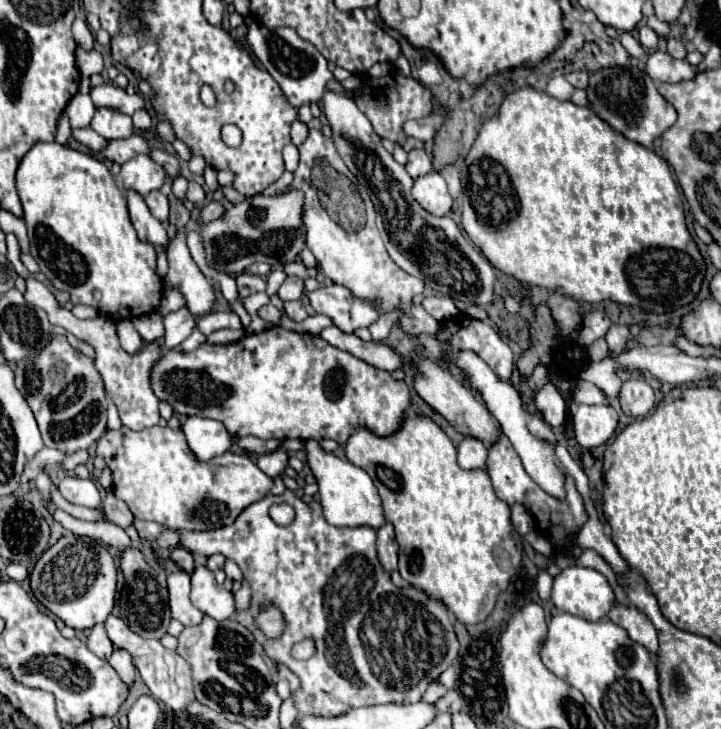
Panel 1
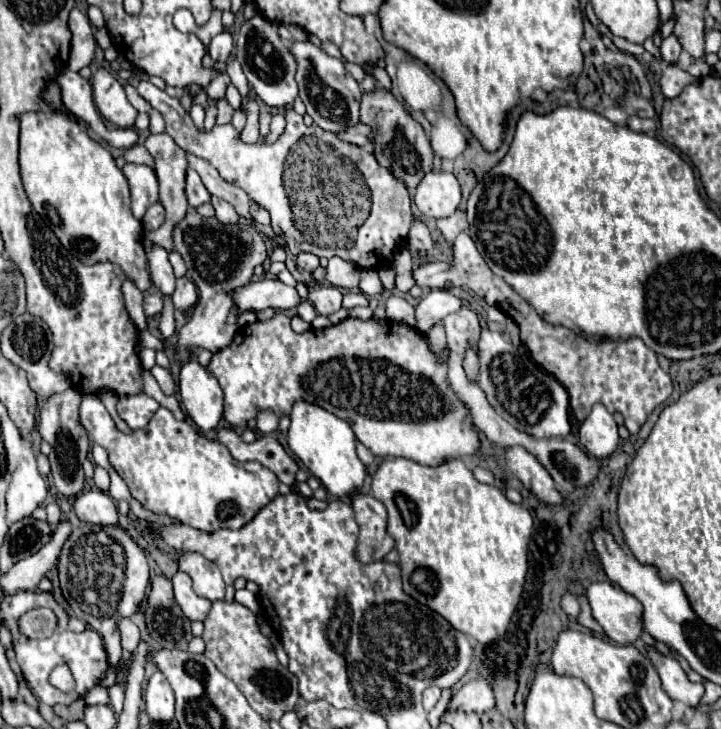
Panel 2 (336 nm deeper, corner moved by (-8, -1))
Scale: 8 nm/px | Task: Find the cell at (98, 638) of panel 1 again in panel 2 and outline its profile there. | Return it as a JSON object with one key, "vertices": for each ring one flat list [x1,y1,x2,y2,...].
{"vertices":[[123,618,119,622,119,630,121,630,121,644,123,644,123,658,129,660,131,654,135,652,137,644,139,644,139,628,129,620,129,618]]}

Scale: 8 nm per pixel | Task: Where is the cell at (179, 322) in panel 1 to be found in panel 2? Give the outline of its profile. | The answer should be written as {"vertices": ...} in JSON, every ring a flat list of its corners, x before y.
{"vertices":[[179,278,177,288,173,292,173,304,177,310,189,310,197,302,197,288,189,278]]}

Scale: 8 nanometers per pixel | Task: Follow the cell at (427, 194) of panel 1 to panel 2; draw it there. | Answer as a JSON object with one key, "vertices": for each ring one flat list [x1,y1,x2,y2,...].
{"vertices":[[429,172,417,186,415,204,423,216,447,218,461,202,461,188,449,172]]}

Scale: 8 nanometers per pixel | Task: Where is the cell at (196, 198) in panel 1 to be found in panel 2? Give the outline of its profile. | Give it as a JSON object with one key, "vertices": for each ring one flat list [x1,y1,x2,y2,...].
{"vertices":[[213,196,213,198,211,198,211,204,213,204,215,212,217,212,215,216,217,216,219,222,223,222,223,224,237,224,237,222,239,222,239,216,237,216,235,208,233,208,229,202,219,200,217,196]]}

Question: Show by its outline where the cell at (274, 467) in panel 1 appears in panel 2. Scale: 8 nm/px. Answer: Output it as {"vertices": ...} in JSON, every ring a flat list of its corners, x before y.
{"vertices":[[219,428,217,440,229,448,229,452,235,460,239,460,239,462,255,460,255,462,263,464,265,468,269,468,271,472,275,472,275,476,283,484,287,484,287,486,295,484,295,474,299,470,297,462,285,452,285,448,279,444,279,440,275,436,263,436,255,442,247,444,241,440,241,436,235,430]]}

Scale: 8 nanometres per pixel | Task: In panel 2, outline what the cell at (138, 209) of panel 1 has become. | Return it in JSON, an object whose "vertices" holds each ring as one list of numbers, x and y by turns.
{"vertices":[[153,246,147,250,147,260,149,260,153,284,161,290,163,296,171,296,175,290,175,274,169,264,167,252,159,246]]}

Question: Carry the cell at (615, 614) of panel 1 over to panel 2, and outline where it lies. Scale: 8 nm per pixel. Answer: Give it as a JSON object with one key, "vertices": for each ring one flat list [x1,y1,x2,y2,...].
{"vertices":[[647,648,647,650,649,650,649,660,657,668,657,674,661,676,663,690,671,696,671,700,697,708,703,698,703,692,705,692,703,684,691,684,687,674,683,672,683,668,679,666,679,662,675,658,663,656,661,652,657,652,653,648]]}

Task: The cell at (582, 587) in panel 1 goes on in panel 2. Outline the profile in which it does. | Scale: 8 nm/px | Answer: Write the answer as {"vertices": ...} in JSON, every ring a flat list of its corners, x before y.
{"vertices":[[595,582,587,588,593,618,617,644,633,644,643,632,643,606,619,586]]}

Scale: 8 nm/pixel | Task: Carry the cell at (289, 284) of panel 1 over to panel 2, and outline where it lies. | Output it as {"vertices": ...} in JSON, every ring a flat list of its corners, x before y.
{"vertices":[[303,252,303,254,297,256,297,266,303,268,303,270,307,270,307,272,313,272,319,266,319,258,315,254]]}

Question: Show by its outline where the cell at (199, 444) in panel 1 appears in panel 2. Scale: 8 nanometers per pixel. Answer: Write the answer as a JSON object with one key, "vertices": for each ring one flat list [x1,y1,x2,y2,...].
{"vertices":[[197,360,181,366,179,388,185,411,205,432,217,428,223,418,223,390,215,376]]}

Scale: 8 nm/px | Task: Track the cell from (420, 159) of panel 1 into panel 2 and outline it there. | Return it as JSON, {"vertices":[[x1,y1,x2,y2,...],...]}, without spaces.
{"vertices":[[385,88,363,92,359,120,371,128,371,146,375,160,379,160,379,164,387,168,399,182,403,182,413,194,421,178,433,170,433,148,421,124]]}

